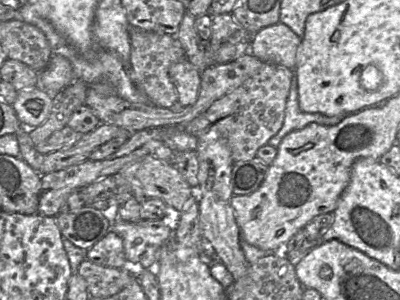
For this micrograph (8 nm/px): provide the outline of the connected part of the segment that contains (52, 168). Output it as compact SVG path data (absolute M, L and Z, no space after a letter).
M101 123L94 131L84 134L74 145L45 154L39 173L43 175L56 172L82 163L89 159L90 154L96 148L125 131L128 130L112 124Z

